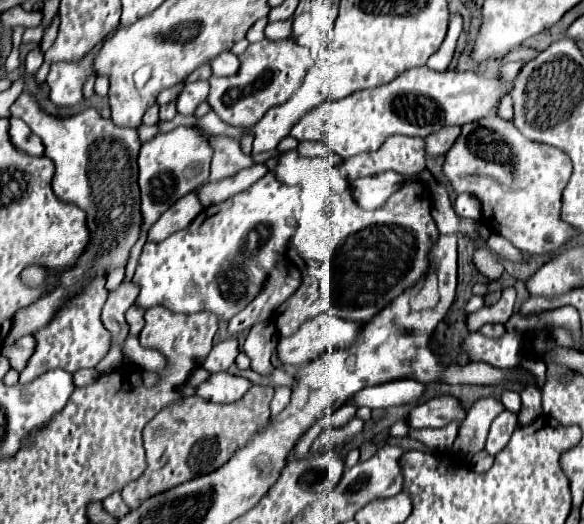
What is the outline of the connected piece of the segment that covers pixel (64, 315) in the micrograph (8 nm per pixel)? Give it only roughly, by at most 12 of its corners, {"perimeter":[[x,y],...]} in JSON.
{"perimeter":[[95,275],[33,333],[19,381],[95,368],[111,349]]}

